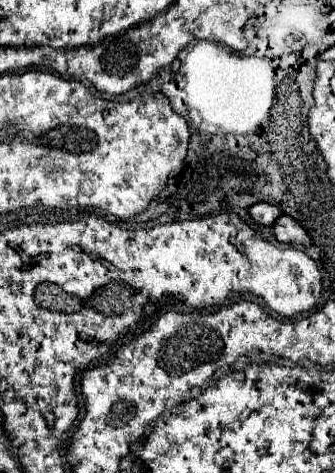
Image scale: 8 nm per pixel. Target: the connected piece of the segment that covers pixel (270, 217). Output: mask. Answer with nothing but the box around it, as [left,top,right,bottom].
[248,202,282,226]

